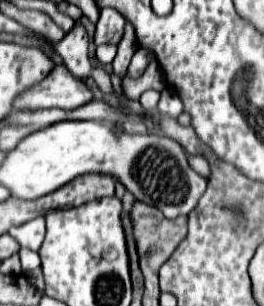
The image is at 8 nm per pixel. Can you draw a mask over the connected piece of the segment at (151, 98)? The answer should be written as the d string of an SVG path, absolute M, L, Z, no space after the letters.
M148 90L140 96L140 104L146 108L146 110L154 110L156 104L158 104L158 98L160 98L160 92L156 90Z

